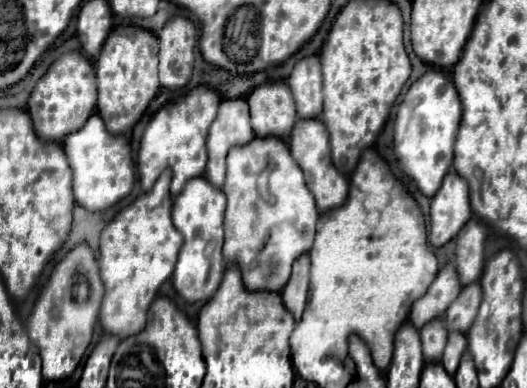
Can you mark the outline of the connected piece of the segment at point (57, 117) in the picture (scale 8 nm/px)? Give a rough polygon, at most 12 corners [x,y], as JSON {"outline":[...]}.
{"outline":[[62,54],[28,100],[36,134],[60,142],[96,108],[94,66]]}

